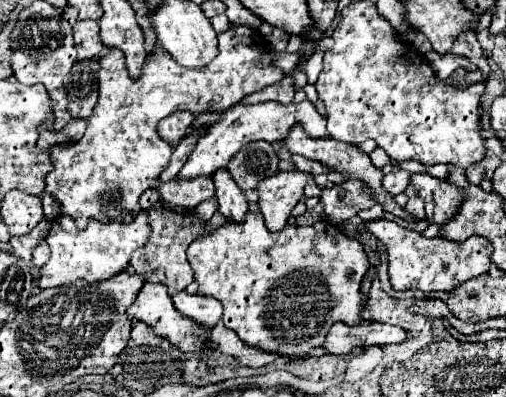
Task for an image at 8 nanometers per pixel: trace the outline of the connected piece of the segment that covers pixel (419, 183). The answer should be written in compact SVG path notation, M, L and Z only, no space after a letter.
M417 173L411 177L411 185L419 191L425 201L427 221L433 225L443 225L457 215L461 203L465 201L465 191L449 181L439 181L431 175Z

